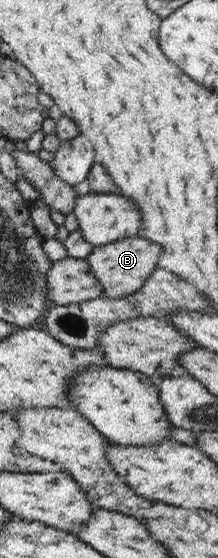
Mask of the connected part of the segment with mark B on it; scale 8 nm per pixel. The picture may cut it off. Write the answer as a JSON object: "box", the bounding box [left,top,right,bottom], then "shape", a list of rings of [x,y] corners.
{"box":[84,236,161,300],"shape":[[[134,236],[92,247],[84,259],[89,272],[100,285],[99,298],[115,300],[129,296],[141,288],[144,280],[156,269],[160,253],[161,246],[156,242]]]}

